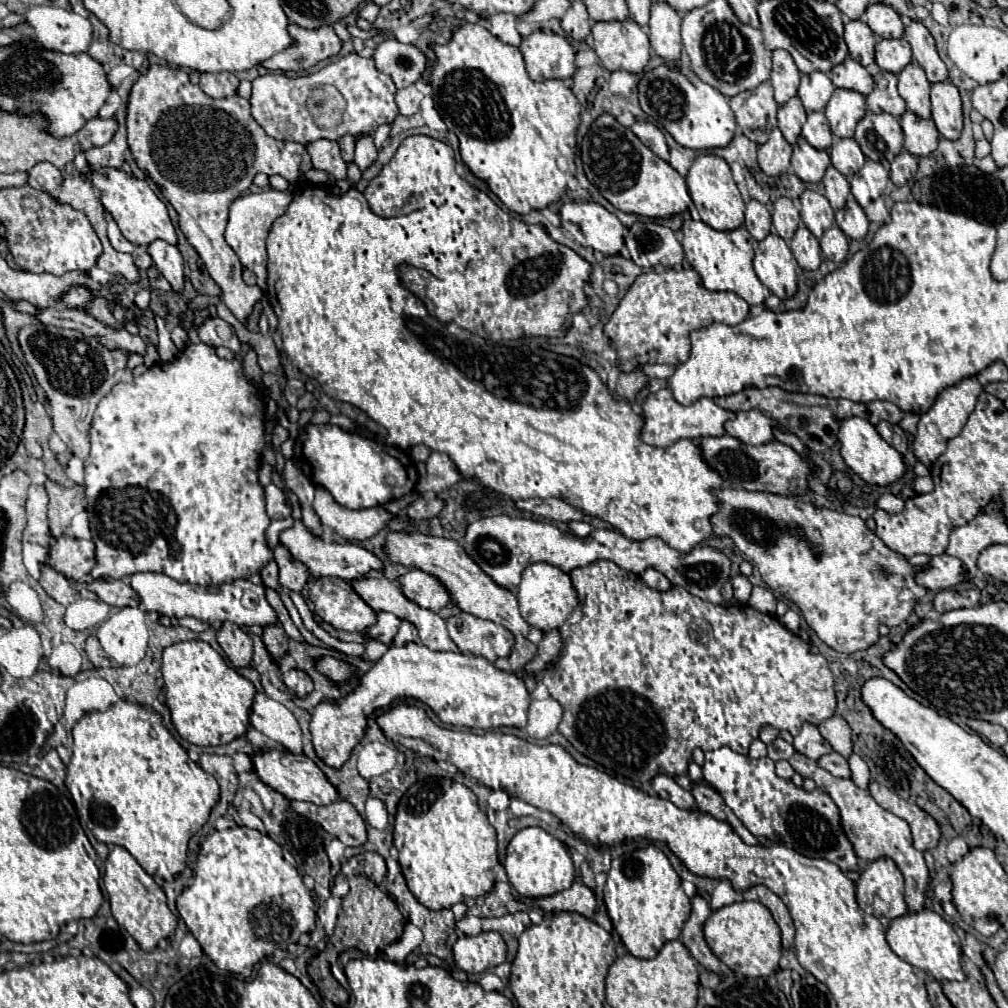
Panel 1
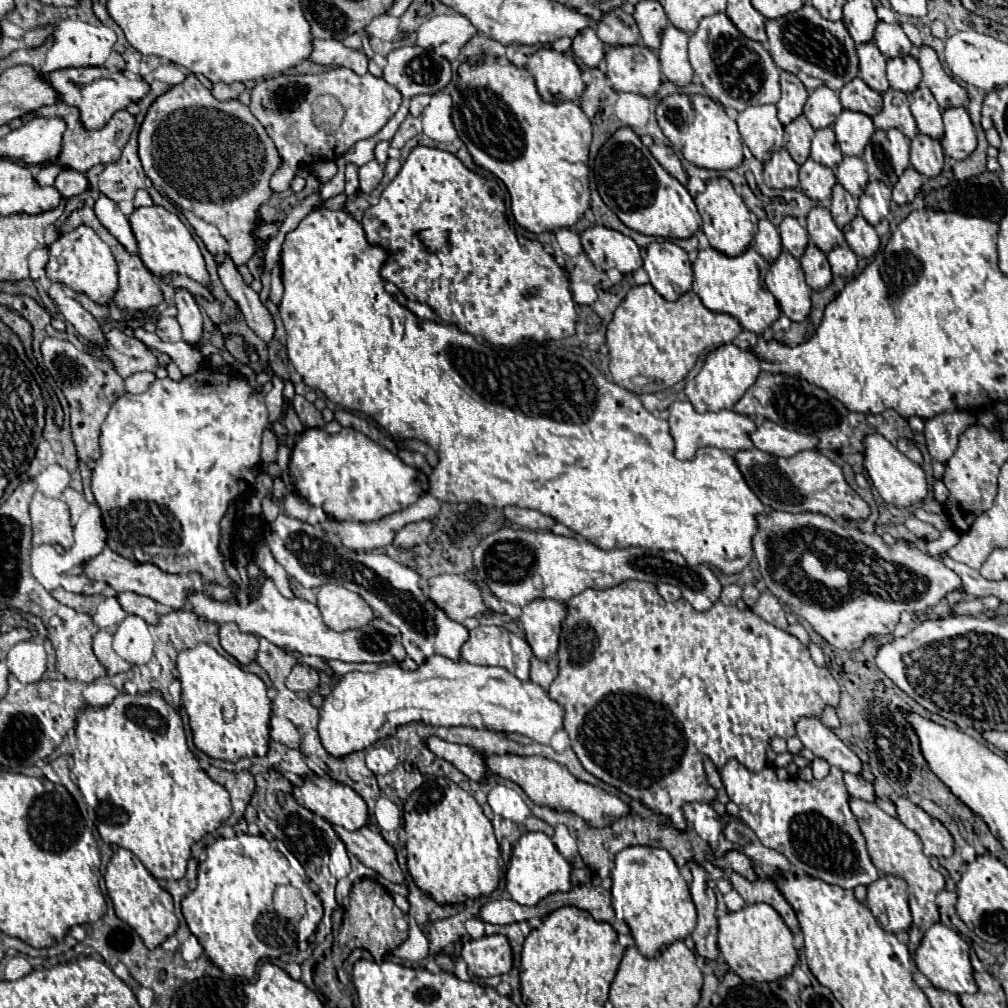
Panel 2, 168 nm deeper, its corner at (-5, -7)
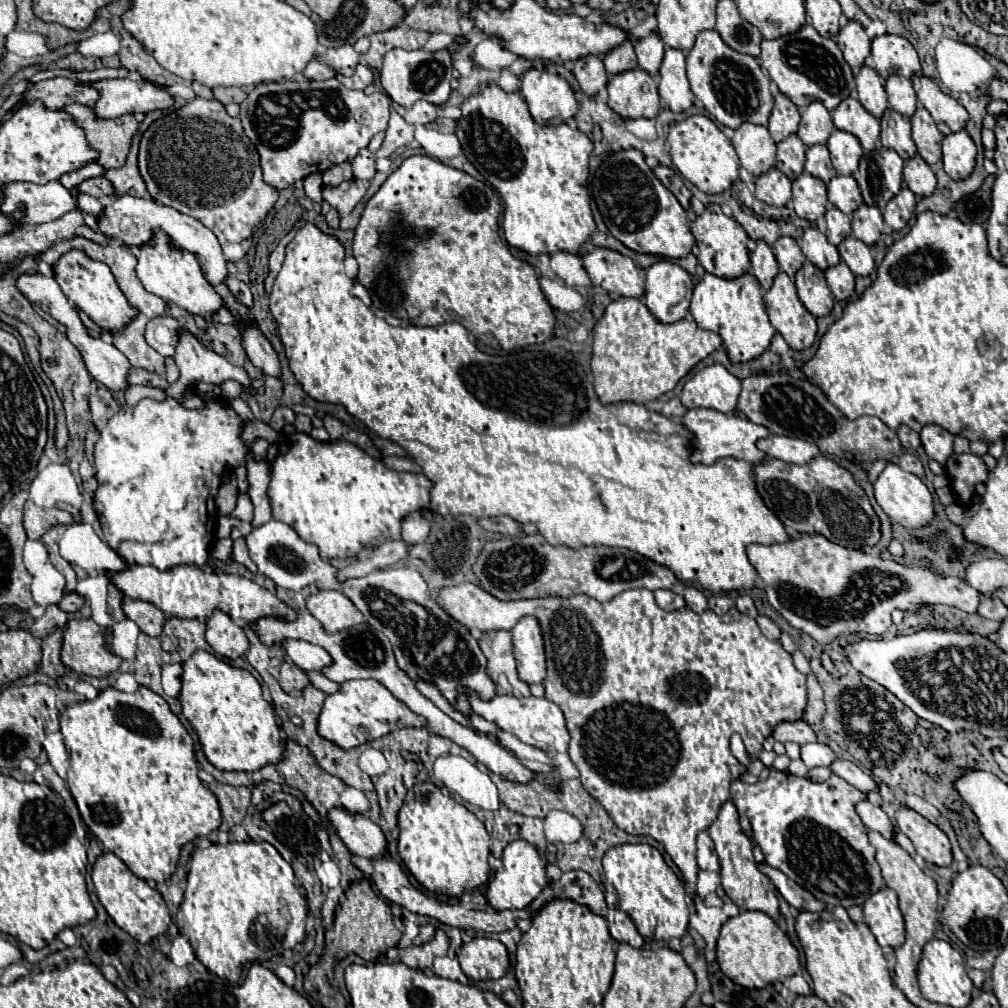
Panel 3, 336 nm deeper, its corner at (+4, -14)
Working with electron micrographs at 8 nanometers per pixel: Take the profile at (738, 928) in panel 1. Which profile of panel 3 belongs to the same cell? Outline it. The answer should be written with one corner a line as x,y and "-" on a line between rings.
749,910
729,918
721,926
721,934
717,938
717,962
727,978
745,988
765,988
767,984
783,982
801,968
799,952
789,942
787,934
765,912

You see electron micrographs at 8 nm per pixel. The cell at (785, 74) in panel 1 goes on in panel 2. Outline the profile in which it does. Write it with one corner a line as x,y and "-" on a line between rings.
786,71
780,73
780,87
782,87
782,97
776,103
778,119
782,125
788,125
798,115
802,115
802,107
804,107
804,101
808,99
808,93
796,75

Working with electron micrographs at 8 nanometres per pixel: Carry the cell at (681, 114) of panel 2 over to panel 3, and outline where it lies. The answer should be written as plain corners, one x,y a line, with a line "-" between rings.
693,114
691,118
671,124
667,130
665,142
669,144
671,160
675,168
681,172
681,176
687,178
691,184
695,184
703,192
709,192
709,194
723,192
739,178
739,158
731,142
717,128
717,124
707,116

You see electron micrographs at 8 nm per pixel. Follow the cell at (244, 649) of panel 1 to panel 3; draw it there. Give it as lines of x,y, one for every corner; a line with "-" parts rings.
215,612
209,618
207,642
221,658
227,658
227,660
235,660
243,656
245,650
249,648
249,642
243,630
237,624
233,624
233,620
223,612

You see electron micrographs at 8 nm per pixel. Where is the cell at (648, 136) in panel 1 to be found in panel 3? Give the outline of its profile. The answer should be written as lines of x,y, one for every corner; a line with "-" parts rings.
659,164
657,168
653,168
653,172
655,172
655,176
663,182
663,186
669,188
669,190
677,196
677,200
681,202
681,206
683,206
683,208
689,208
691,192
689,192
687,186
683,184
683,178
681,178
673,168
663,166
663,164

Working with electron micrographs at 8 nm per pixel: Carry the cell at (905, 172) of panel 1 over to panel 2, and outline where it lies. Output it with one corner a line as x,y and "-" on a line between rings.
908,167
904,171
904,175
900,177
900,181
892,189
892,201
898,205
912,203
920,189
922,189
922,175
916,169

